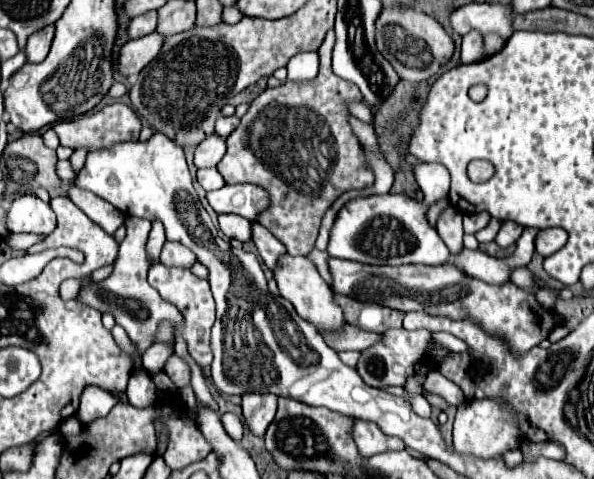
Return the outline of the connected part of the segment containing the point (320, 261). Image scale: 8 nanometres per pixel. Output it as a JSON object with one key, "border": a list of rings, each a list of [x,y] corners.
{"border":[[[313,249],[309,255],[307,255],[313,263],[315,263],[315,267],[319,269],[319,273],[321,273],[321,277],[327,281],[327,283],[331,283],[331,277],[329,277],[329,269],[327,269],[327,259],[329,259],[329,255],[325,253],[325,251],[319,251],[319,249]]]}

